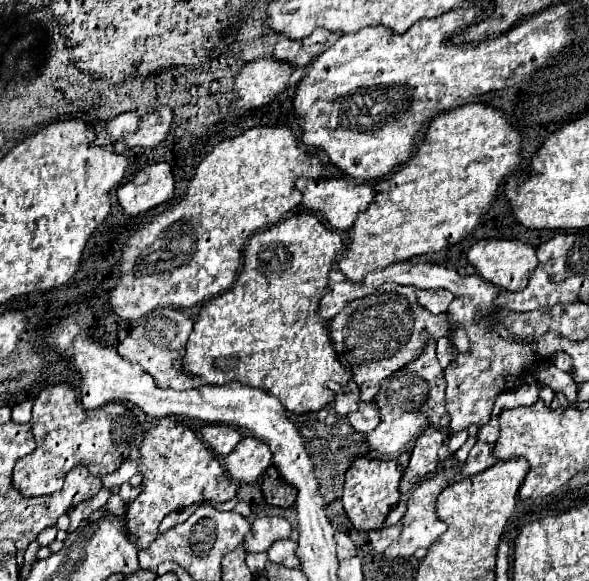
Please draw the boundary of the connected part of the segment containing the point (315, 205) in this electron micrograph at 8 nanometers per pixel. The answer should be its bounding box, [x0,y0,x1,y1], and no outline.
[295,178,375,230]

